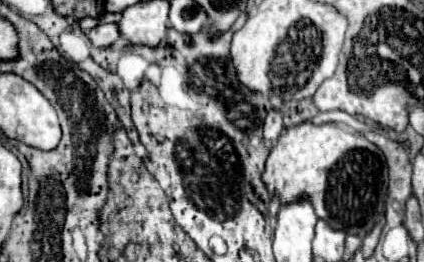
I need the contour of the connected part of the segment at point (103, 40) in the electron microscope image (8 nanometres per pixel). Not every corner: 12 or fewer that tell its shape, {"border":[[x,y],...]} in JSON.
{"border":[[99,24],[89,30],[93,46],[119,40],[119,24]]}

